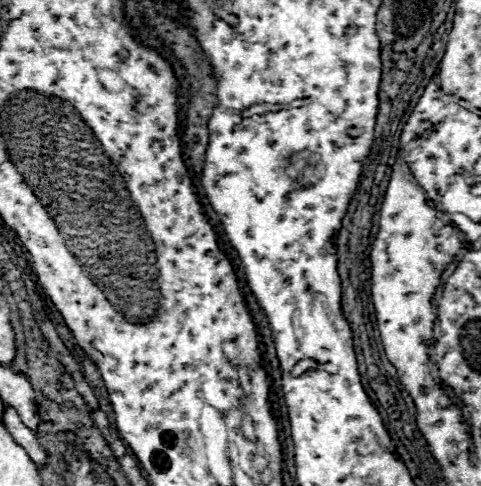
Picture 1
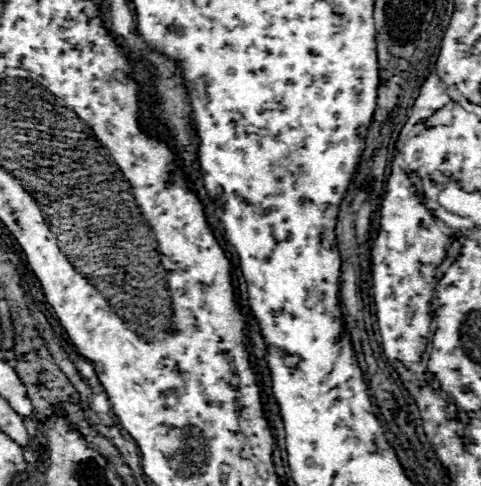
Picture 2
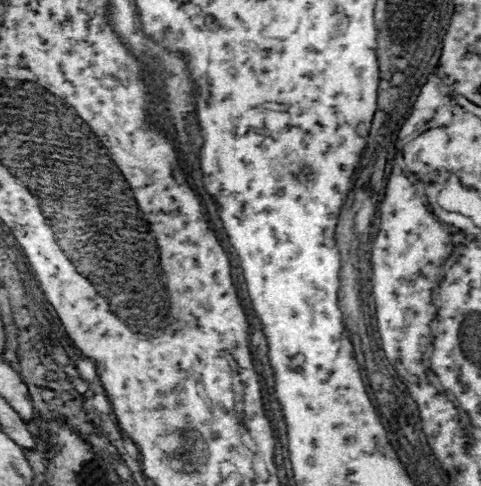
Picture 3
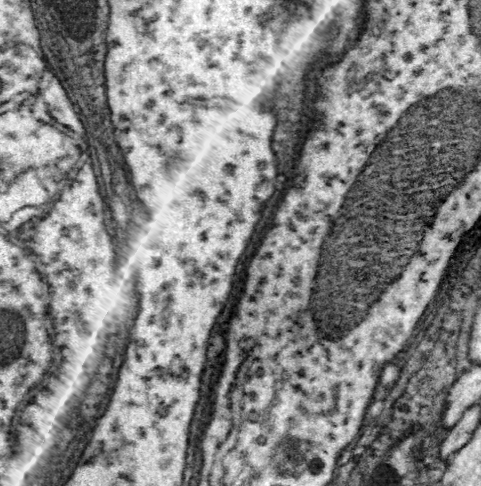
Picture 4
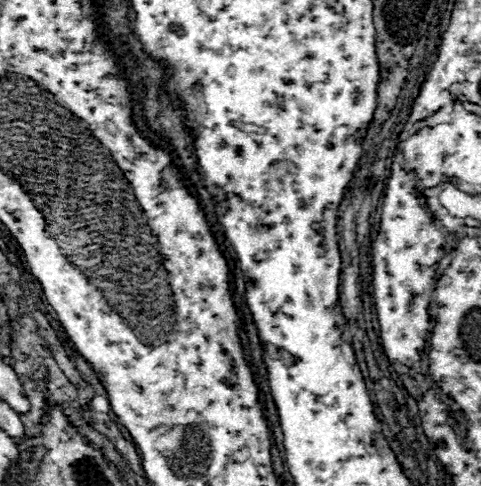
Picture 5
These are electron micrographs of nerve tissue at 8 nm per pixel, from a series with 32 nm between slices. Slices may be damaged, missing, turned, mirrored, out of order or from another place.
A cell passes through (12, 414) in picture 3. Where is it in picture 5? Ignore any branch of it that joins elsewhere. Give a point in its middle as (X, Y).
(5, 417)

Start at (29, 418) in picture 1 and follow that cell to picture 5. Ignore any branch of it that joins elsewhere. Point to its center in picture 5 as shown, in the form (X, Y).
(2, 378)

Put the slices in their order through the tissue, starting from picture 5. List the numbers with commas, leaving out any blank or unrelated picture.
5, 2, 3, 4, 1

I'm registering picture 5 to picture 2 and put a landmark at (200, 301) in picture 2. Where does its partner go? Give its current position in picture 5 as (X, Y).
(200, 301)

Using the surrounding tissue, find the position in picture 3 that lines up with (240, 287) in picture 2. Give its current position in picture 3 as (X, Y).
(240, 287)

